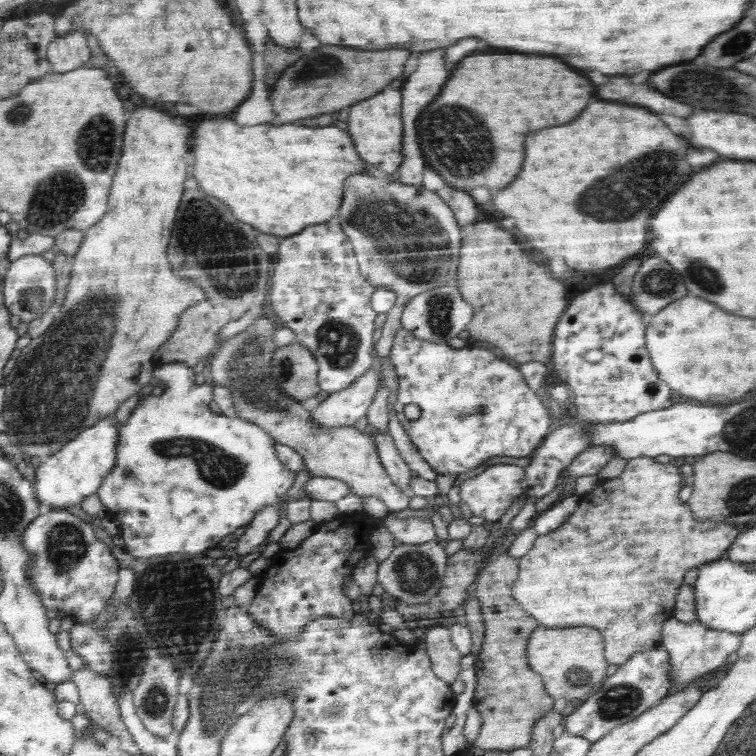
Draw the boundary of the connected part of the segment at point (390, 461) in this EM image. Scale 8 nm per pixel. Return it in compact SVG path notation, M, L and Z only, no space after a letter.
M371 431L372 439L376 442L377 452L380 454L381 463L394 480L395 484L407 493L409 482L412 478L411 468L404 462L398 449L395 447L390 433L376 433Z

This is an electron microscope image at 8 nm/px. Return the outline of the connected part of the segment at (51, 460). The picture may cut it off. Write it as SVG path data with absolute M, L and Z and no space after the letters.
M113 414L83 432L78 439L69 442L61 451L42 460L36 470L35 489L46 511L82 504L88 496L96 494L101 489L106 477L117 467L121 426Z

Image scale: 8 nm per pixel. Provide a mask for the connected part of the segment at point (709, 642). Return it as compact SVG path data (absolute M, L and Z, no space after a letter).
M672 618L664 626L662 639L664 649L669 650L670 654L669 678L673 682L672 692L684 690L699 676L704 676L720 667L730 654L738 651L741 640L743 640L742 635L710 629L700 622L680 623Z

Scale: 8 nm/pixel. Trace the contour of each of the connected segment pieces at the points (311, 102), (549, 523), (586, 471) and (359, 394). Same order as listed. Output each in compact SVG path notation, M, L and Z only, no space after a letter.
M322 46L312 50L310 54L303 54L300 60L285 68L281 72L280 80L273 84L274 90L270 92L270 102L276 118L268 124L280 126L300 118L330 114L346 106L362 103L362 100L386 88L390 80L400 76L404 62L408 58L410 52L402 48L392 48L382 52L362 52L362 50L350 50L340 46Z
M577 494L565 496L562 501L555 502L543 513L537 514L532 520L536 534L545 535L559 529L577 509L579 497Z
M590 446L581 452L572 463L563 471L563 476L567 483L574 483L580 476L592 476L612 458L615 450L613 446Z
M380 371L365 372L348 389L330 393L315 409L312 409L311 420L324 428L353 426L357 420L367 415L369 406L380 388L382 379Z

